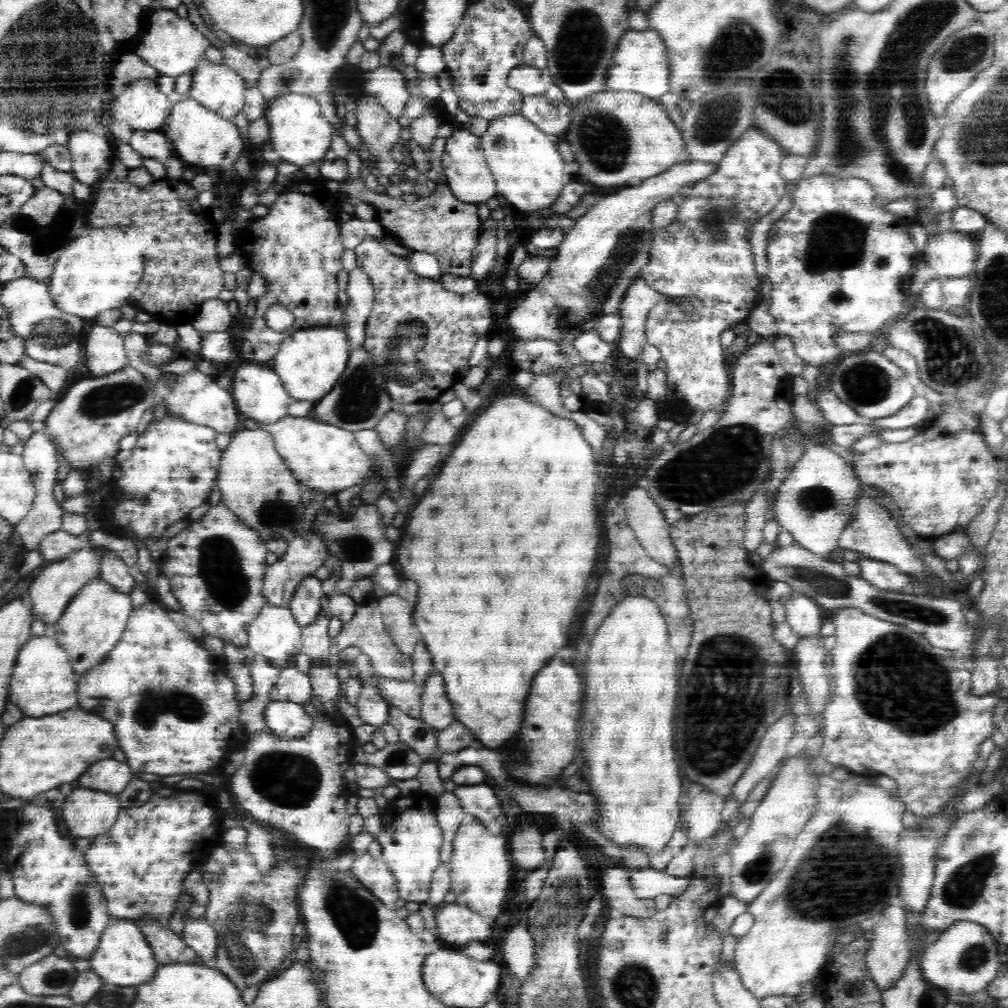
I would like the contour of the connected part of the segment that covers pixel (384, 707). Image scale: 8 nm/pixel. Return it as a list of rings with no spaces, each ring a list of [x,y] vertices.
[[[368,681],[362,684],[356,706],[366,724],[382,727],[388,722],[390,704],[383,699],[376,684]]]

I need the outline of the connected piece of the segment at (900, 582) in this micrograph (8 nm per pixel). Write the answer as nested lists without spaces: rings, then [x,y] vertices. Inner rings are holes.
[[[859,555],[852,556],[852,558],[860,558],[856,560],[860,565],[859,576],[877,588],[884,589],[886,592],[905,592],[912,585],[910,575],[900,571],[897,566]]]

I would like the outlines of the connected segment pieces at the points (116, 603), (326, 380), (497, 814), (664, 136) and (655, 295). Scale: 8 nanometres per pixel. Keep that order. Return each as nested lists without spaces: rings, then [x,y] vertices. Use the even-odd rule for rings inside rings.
[[[98,577],[90,580],[68,603],[60,618],[48,626],[54,640],[60,643],[70,658],[73,672],[83,672],[98,666],[108,658],[109,652],[120,640],[134,606],[129,594],[115,590]]]
[[[318,325],[298,330],[285,338],[274,356],[272,368],[278,373],[284,388],[294,400],[319,401],[334,388],[344,374],[350,358],[351,345],[344,327]]]
[[[486,783],[457,785],[453,793],[460,799],[462,809],[468,818],[482,824],[490,824],[494,819],[502,819],[502,808],[494,790]]]
[[[608,90],[592,93],[586,100],[571,106],[571,124],[565,139],[572,148],[572,154],[579,172],[592,184],[598,186],[638,186],[640,182],[658,176],[670,166],[685,159],[685,142],[679,128],[668,118],[666,108],[642,94],[628,91]]]
[[[640,276],[626,289],[619,306],[619,315],[623,318],[623,330],[616,340],[620,355],[639,359],[639,354],[646,345],[645,324],[650,308],[658,302],[664,302],[660,293],[654,290]]]

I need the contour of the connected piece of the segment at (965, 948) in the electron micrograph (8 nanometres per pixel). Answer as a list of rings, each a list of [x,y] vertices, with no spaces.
[[[972,921],[955,922],[940,932],[936,941],[922,949],[919,957],[922,977],[948,994],[953,990],[968,994],[985,990],[998,973],[1006,968],[1000,961],[999,946],[985,926]]]

